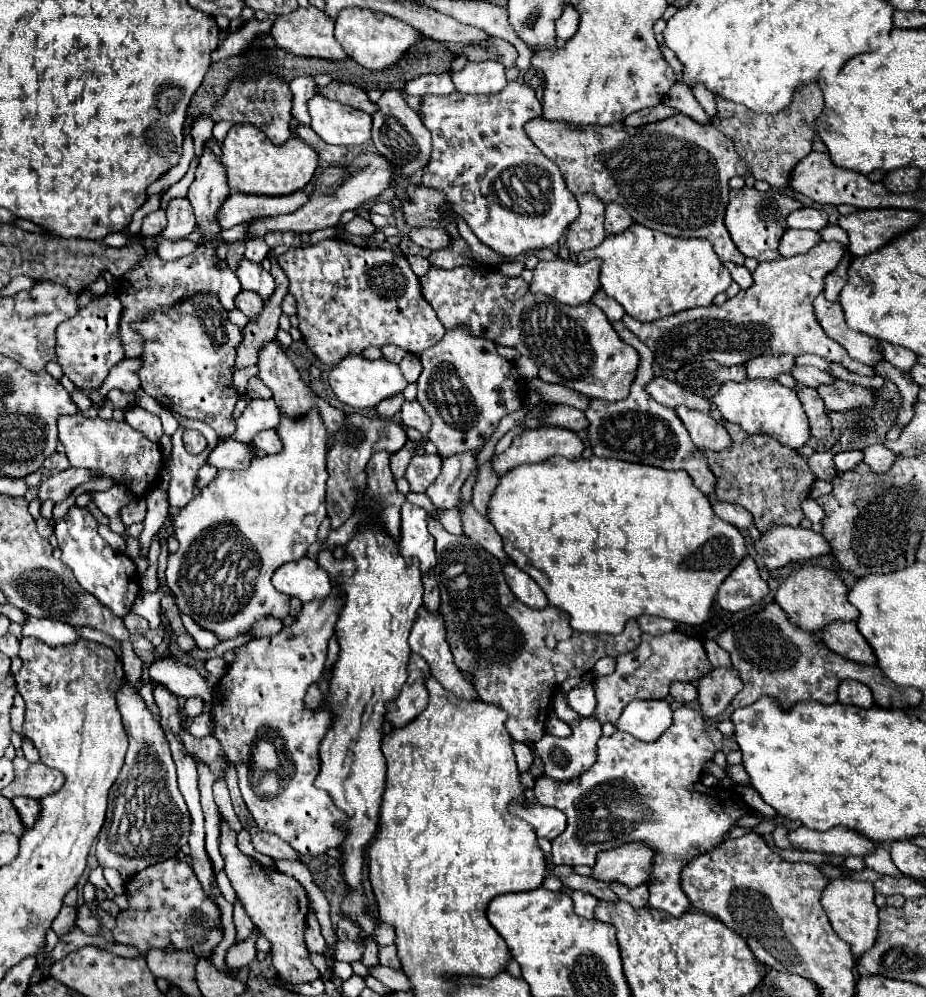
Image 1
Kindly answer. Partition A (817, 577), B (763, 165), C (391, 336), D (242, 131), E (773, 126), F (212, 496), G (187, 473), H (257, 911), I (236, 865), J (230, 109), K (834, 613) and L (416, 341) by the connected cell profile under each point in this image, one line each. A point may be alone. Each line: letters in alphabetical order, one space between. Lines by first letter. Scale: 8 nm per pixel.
A K
B E
C L
D
F
G
H I
J

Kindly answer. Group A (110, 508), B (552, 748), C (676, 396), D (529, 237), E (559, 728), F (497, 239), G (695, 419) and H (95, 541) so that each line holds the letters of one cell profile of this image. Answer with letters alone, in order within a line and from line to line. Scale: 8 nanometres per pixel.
A
B
C
D F
E
G
H

